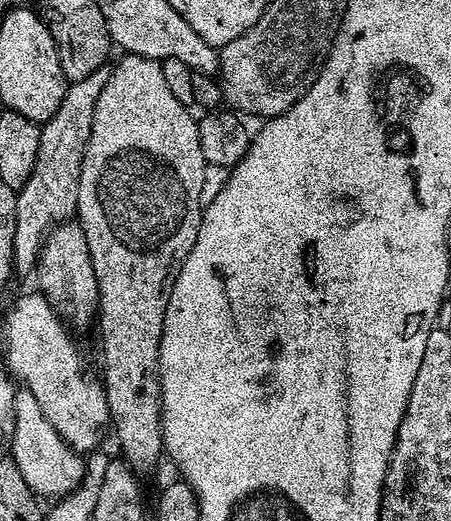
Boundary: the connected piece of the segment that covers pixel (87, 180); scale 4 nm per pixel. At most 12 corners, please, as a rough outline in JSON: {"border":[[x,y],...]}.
{"border":[[128,53],[79,173],[120,458],[163,459],[163,317],[201,224],[194,112]]}

